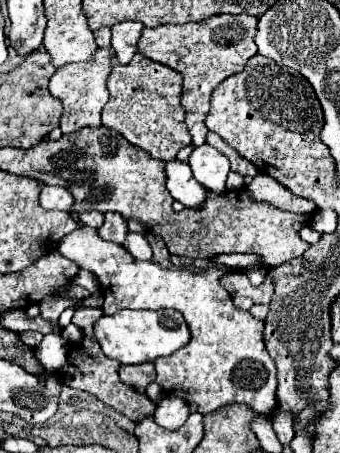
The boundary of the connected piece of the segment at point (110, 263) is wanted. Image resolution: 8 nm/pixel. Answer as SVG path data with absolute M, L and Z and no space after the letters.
M77 228L75 232L63 236L59 242L57 250L75 262L79 268L89 270L97 276L101 284L101 294L105 296L103 304L103 314L115 314L121 308L149 308L149 310L159 310L159 308L173 308L183 314L189 330L191 330L191 340L173 352L171 356L161 356L155 360L155 370L157 378L155 382L163 388L165 394L181 396L187 404L197 404L201 414L211 414L227 404L245 404L251 410L259 414L269 414L275 408L275 388L277 388L277 378L275 378L275 362L271 360L269 352L265 350L263 344L263 322L253 318L245 310L237 310L233 306L231 294L219 284L219 278L225 274L217 268L209 268L203 274L191 274L191 272L181 272L181 270L165 270L153 262L141 262L135 260L123 246L111 244L103 240L97 230L93 228Z

